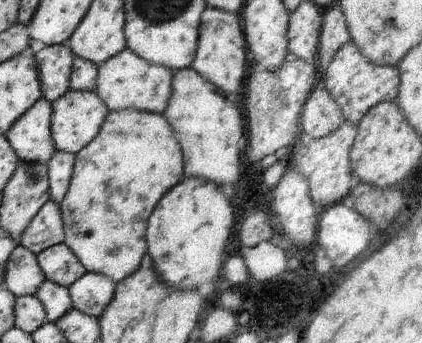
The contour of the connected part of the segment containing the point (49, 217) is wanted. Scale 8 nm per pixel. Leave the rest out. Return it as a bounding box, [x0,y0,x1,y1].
[19,198,65,254]

